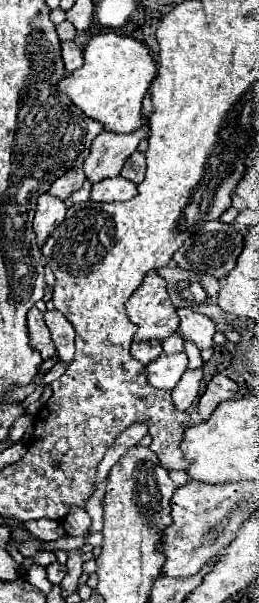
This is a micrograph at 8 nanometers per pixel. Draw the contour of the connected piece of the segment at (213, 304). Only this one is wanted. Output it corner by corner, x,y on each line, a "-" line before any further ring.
179,266
159,268
157,274
167,282
167,292
175,308
191,308
209,316
215,324
231,322
233,316
219,304
219,280
209,274
197,274

